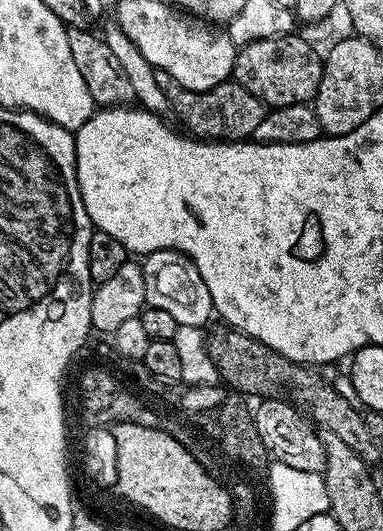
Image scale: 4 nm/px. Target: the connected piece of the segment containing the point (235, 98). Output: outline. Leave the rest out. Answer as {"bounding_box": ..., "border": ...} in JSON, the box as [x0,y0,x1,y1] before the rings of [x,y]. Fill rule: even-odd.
{"bounding_box":[157,71,267,143],"border":[[[158,71],[157,80],[159,89],[167,93],[169,104],[173,106],[176,118],[185,122],[184,130],[190,136],[202,141],[224,141],[227,143],[240,143],[253,139],[255,129],[263,121],[267,108],[247,89],[243,89],[235,81],[226,81],[215,85],[206,91],[189,91],[178,85],[167,73]]]}

